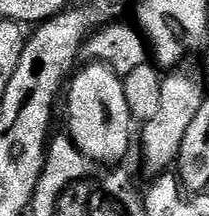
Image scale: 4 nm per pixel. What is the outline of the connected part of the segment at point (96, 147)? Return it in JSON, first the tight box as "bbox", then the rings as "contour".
{"bbox":[65,63,135,167],"contour":[[[100,63],[83,65],[72,74],[67,85],[67,97],[69,93],[69,102],[65,105],[65,113],[69,116],[67,135],[73,140],[75,147],[83,151],[83,155],[113,167],[124,162],[121,160],[128,155],[133,141],[135,145],[135,118],[127,103],[125,82],[110,65]]]}

